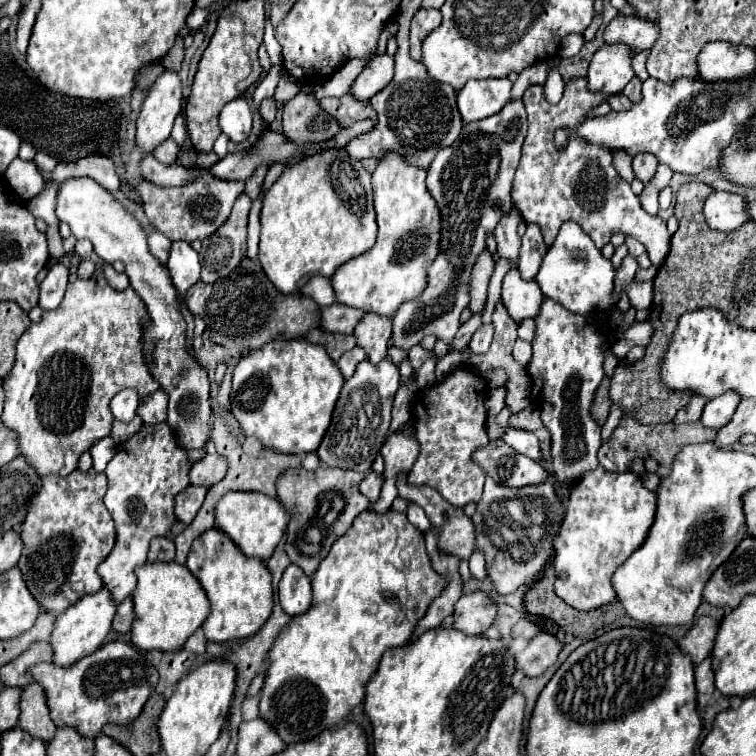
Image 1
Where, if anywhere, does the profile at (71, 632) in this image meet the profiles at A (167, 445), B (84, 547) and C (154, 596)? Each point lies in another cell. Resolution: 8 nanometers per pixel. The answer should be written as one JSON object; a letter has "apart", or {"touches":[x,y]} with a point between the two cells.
{"A":{"touches":[110,595]},"B":{"touches":[78,600]},"C":"apart"}

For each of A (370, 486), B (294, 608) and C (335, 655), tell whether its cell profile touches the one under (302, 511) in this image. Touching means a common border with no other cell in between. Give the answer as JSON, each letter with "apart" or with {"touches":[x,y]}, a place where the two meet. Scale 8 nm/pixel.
{"A":{"touches":[360,491]},"B":{"touches":[301,569]},"C":{"touches":[334,543]}}

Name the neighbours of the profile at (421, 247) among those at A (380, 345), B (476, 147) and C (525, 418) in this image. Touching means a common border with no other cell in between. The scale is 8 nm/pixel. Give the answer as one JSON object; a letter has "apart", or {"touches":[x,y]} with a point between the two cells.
{"A":{"touches":[379,314]},"B":{"touches":[438,244]},"C":"apart"}

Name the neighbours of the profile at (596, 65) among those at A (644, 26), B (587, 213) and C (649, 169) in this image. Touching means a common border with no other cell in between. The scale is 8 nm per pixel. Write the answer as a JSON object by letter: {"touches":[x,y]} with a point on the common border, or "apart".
{"A":{"touches":[622,44]},"B":{"touches":[593,92]},"C":"apart"}

